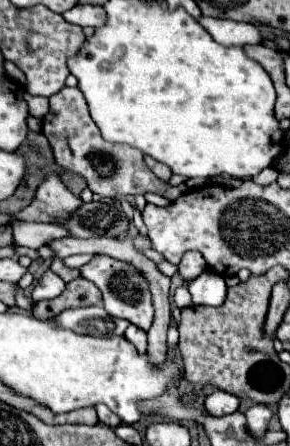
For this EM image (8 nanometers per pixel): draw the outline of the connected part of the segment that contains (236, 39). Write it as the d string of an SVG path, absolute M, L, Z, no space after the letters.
M199 17L199 23L211 31L213 39L221 45L257 45L263 43L259 29L251 23L239 23L231 19Z

